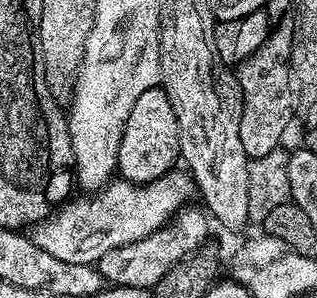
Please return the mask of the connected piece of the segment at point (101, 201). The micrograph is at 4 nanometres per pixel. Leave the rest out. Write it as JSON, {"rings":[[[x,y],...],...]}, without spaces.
{"rings":[[[181,167],[170,169],[147,185],[114,179],[104,189],[60,206],[47,220],[32,226],[31,236],[47,255],[55,255],[55,259],[63,259],[63,263],[96,265],[107,251],[147,239],[147,235],[159,231],[159,227],[192,202],[189,200],[194,199],[197,192],[193,176]]]}

